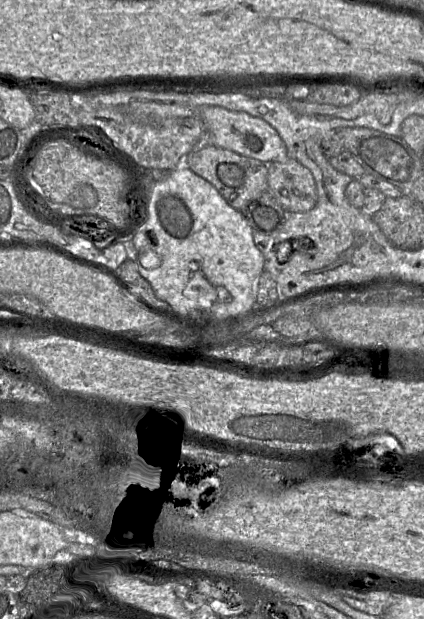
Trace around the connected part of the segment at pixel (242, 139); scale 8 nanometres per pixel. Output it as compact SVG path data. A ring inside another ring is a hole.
M220 106L204 107L198 111L198 115L206 124L207 141L218 147L260 160L265 164L286 162L289 159L287 147L280 135L263 119Z

